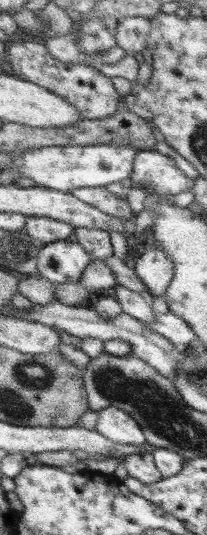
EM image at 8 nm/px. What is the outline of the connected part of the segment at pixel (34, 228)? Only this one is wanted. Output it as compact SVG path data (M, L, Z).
M29 216L26 230L34 239L46 244L74 239L76 228L73 224L51 219L51 217Z

